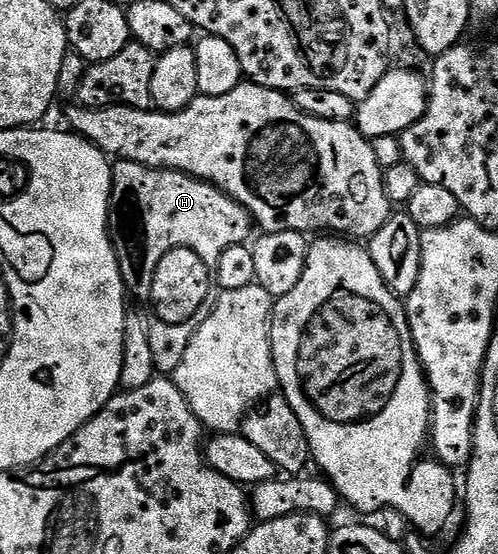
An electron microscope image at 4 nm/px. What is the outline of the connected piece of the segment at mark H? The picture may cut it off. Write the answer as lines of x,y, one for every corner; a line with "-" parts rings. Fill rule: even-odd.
116,160
111,166
111,239
115,243
115,253
119,256
119,266
123,283
128,290
139,291
149,283
157,263
172,246
193,247
201,259
214,269
221,263
221,255
229,247
242,245
248,239
253,222
250,213
242,209
229,194
223,193
200,177
191,177
188,173
178,173
175,169
149,169
136,161

